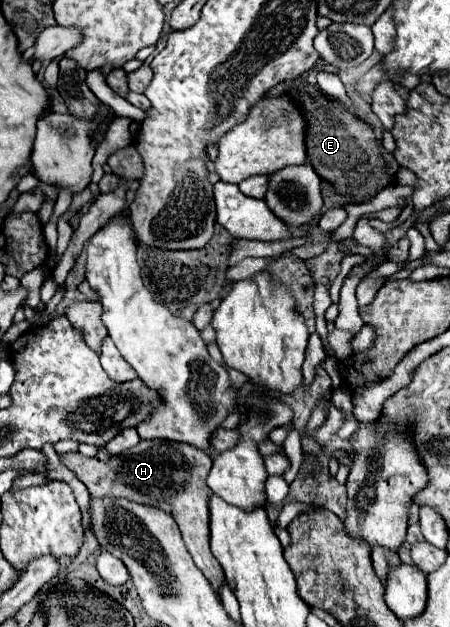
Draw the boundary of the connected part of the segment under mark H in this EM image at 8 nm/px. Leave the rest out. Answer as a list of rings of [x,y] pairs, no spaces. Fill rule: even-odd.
[[[141,440],[137,446],[127,450],[123,456],[109,456],[105,448],[97,452],[93,458],[85,458],[79,452],[71,452],[61,456],[63,464],[71,468],[79,480],[85,482],[89,492],[95,498],[127,498],[131,502],[149,504],[155,508],[161,508],[163,512],[171,514],[181,530],[181,536],[187,544],[187,550],[191,552],[195,564],[203,570],[203,574],[209,578],[211,586],[217,590],[223,582],[223,570],[215,556],[209,550],[209,488],[207,488],[207,474],[211,470],[211,456],[195,448],[191,444],[173,442],[173,440]],[[161,486],[183,486],[175,488],[171,494],[161,492]]]

